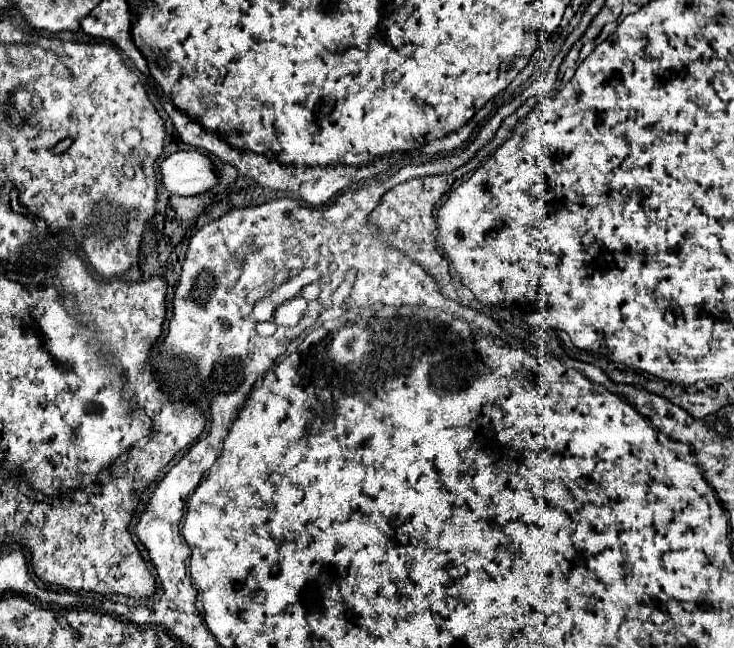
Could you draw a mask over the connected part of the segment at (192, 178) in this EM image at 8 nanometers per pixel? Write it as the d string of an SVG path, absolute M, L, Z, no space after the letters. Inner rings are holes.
M198 150L174 152L160 164L162 184L176 196L198 196L218 184L212 162Z

